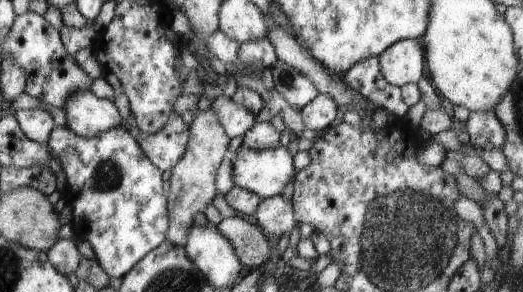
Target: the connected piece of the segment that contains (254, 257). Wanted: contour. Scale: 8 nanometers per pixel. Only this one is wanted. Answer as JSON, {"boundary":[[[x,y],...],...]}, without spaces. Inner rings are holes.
{"boundary":[[[239,215],[223,218],[217,227],[232,243],[245,271],[257,269],[270,258],[270,240],[251,219]]]}

